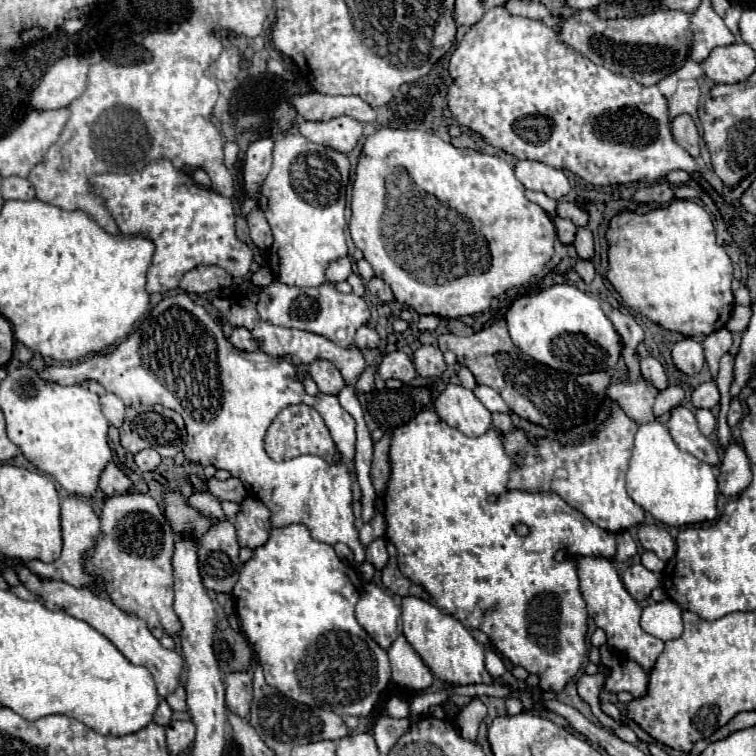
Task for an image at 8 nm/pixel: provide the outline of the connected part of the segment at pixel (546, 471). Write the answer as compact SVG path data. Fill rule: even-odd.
M614 403L612 417L600 427L600 431L592 437L582 441L580 445L560 445L558 441L530 441L524 431L504 433L504 447L508 453L524 453L524 465L516 467L510 475L508 489L522 489L522 491L556 491L568 505L576 507L584 513L592 523L598 527L618 533L628 527L640 525L644 521L644 509L636 505L630 495L626 493L626 469L628 459L634 447L634 435L638 431L638 423L628 419L626 413ZM562 469L566 471L564 479L558 479L554 473Z

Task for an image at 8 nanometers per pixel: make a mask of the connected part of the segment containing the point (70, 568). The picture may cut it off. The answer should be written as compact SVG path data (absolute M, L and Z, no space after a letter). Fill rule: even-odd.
M66 497L62 501L62 539L64 539L64 547L62 547L62 555L54 561L54 563L42 563L42 561L28 561L26 565L40 577L46 579L60 579L66 581L74 587L92 587L100 581L100 575L96 573L88 573L84 569L84 555L96 545L96 537L100 533L100 519L94 515L90 503L82 497Z

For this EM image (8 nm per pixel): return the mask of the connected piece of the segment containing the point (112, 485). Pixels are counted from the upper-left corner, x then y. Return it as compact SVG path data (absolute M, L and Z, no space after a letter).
M110 463L110 465L104 469L102 477L100 477L100 489L102 489L108 497L130 493L132 487L134 487L132 479L130 479L122 469L118 469L116 463Z

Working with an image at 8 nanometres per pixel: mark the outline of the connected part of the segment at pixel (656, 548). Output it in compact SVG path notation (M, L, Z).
M640 525L638 527L638 539L640 539L644 549L654 551L662 561L670 561L672 555L676 553L674 537L658 525Z

